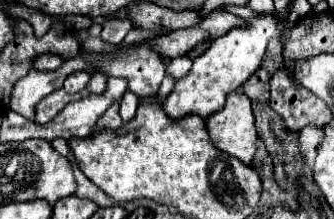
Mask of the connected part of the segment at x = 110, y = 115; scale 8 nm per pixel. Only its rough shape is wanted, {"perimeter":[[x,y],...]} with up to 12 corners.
{"perimeter":[[117,103],[103,113],[93,131],[119,129],[123,125]]}

